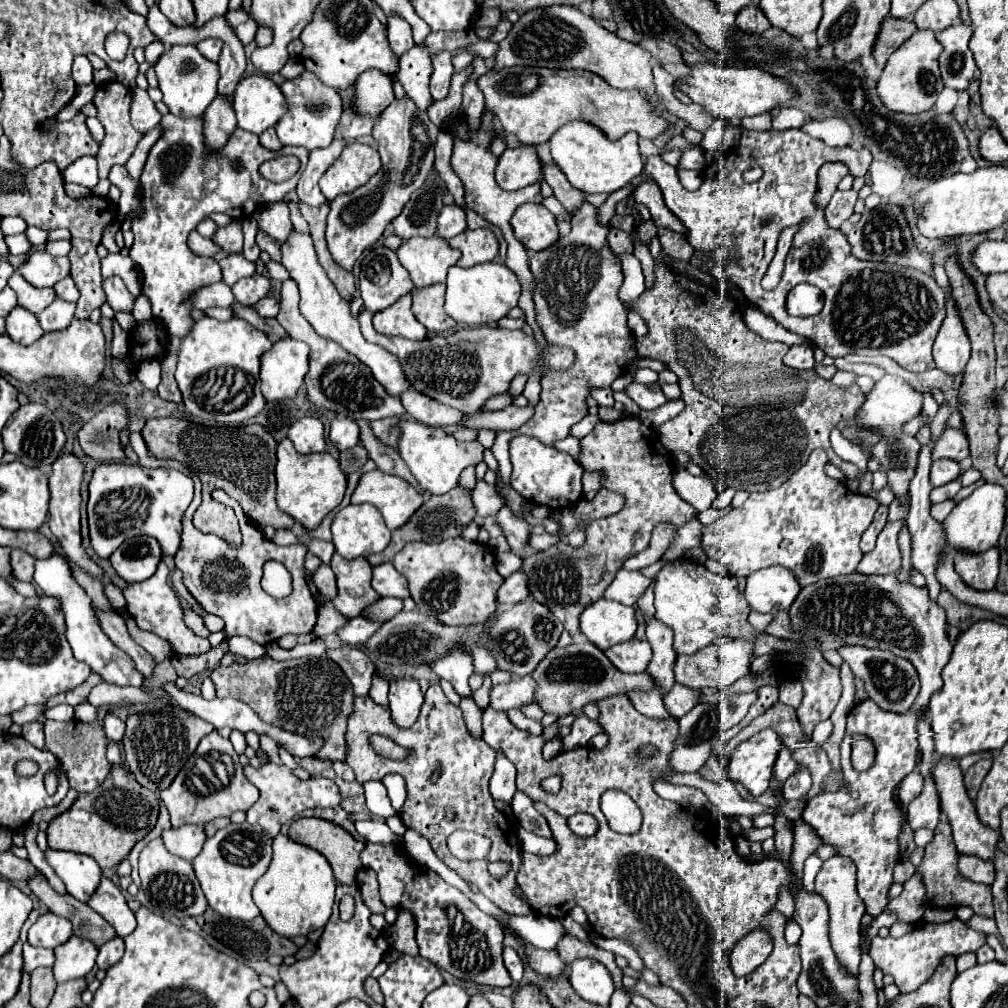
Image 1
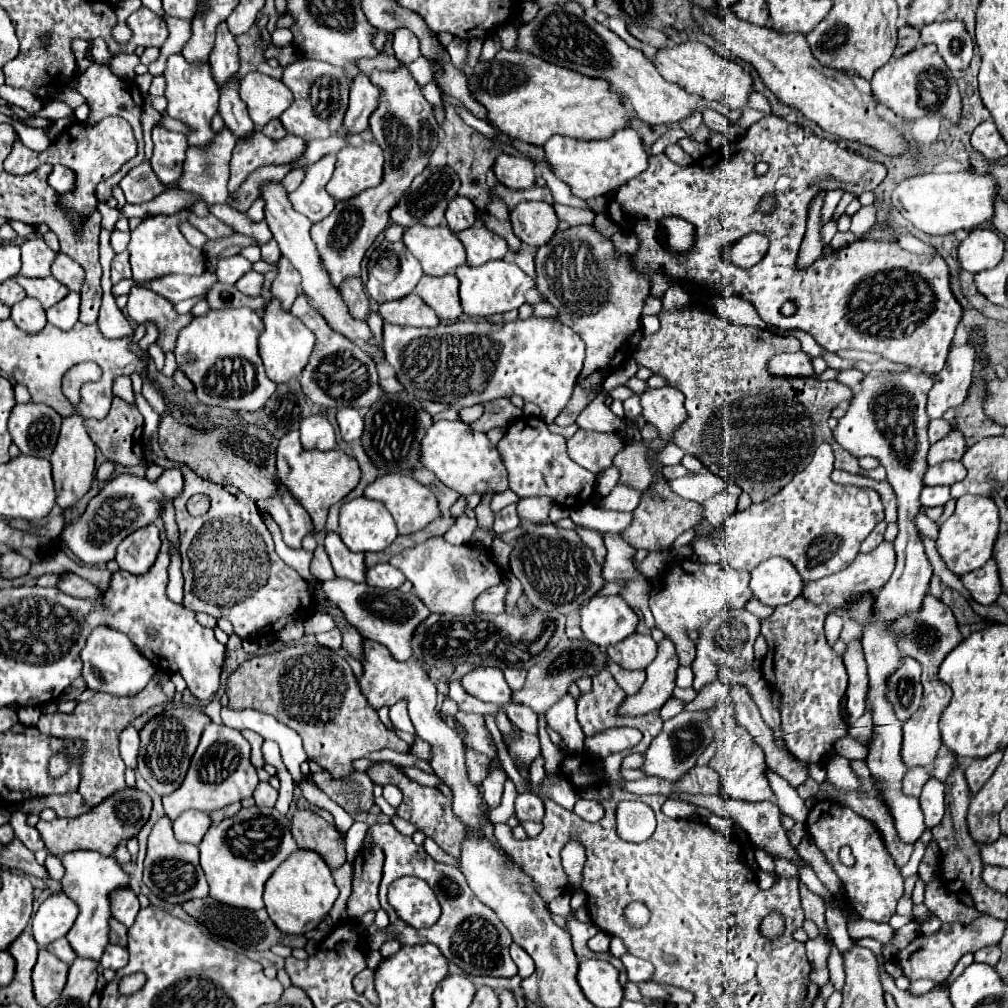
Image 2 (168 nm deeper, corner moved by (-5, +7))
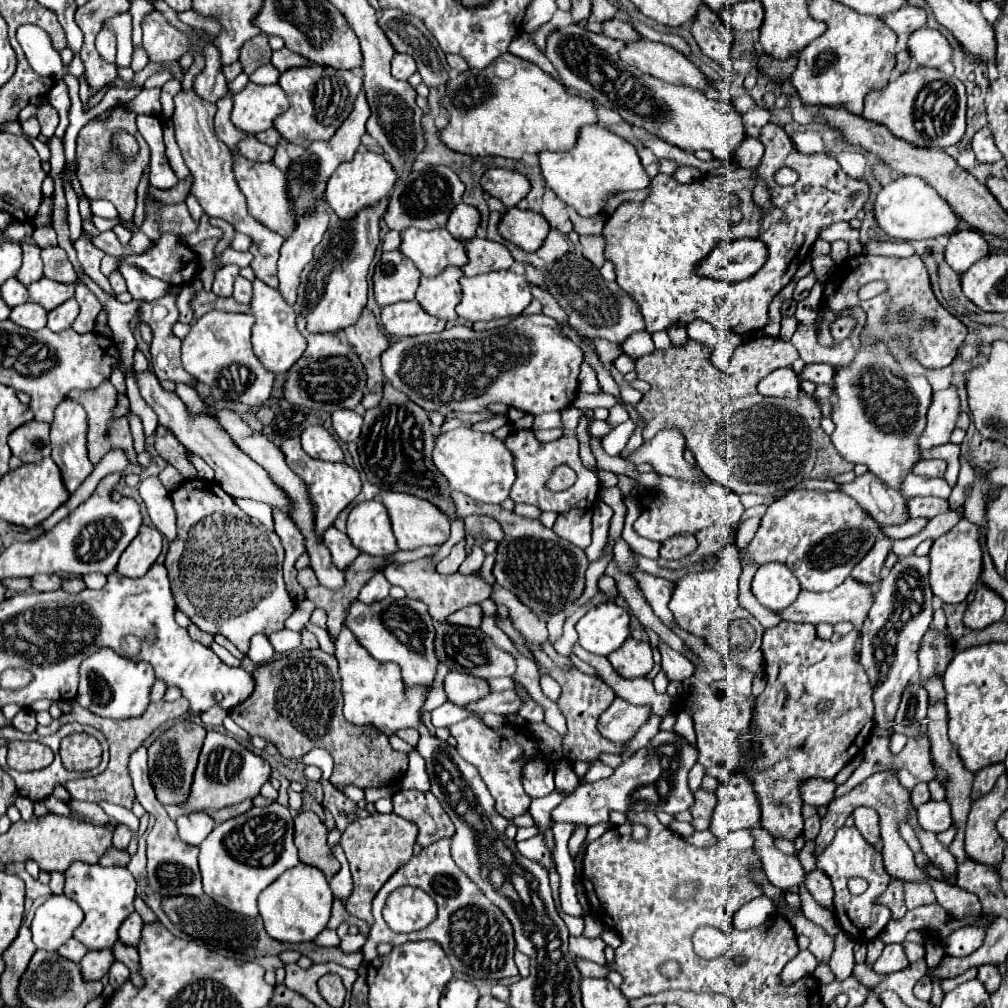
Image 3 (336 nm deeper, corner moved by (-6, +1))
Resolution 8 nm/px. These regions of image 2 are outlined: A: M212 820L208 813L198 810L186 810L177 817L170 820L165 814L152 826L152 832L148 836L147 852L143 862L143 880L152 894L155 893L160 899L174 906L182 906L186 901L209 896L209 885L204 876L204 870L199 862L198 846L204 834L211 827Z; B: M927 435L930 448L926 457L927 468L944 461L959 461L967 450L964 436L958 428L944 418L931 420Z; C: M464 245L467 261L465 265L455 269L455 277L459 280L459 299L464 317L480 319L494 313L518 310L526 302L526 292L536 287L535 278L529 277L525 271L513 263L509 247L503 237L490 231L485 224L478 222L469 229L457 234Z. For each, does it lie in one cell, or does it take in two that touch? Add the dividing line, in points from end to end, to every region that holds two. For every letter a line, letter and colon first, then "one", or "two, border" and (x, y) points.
A: two, border (173, 820), (172, 832), (175, 838), (196, 846)
B: two, border (954, 428), (946, 436), (930, 444)
C: two, border (507, 258), (493, 259), (480, 266), (466, 264)

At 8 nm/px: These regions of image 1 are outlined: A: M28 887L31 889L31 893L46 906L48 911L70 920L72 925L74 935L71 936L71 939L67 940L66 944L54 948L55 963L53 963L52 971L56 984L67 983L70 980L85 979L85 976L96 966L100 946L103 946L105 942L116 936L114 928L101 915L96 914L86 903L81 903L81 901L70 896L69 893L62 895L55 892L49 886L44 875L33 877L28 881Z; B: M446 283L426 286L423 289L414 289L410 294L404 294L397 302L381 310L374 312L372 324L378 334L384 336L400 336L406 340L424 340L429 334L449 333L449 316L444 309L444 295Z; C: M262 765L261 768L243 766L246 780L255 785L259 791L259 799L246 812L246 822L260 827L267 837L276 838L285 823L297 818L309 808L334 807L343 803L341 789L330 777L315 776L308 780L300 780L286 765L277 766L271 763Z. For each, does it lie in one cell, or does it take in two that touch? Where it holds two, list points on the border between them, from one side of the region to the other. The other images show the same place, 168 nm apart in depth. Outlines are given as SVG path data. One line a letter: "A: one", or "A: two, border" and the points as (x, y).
A: two, border (74, 935), (87, 939), (98, 948)
B: two, border (412, 292), (411, 307), (414, 317), (429, 333)
C: one

